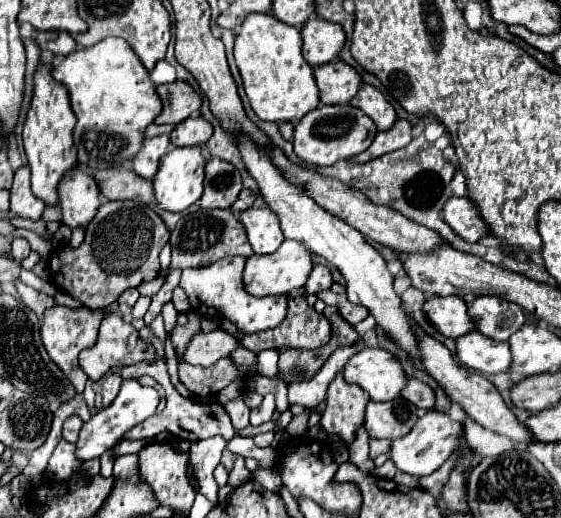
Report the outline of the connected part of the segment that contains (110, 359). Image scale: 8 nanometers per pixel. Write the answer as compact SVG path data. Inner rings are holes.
M108 314L108 316L104 316L104 320L100 324L96 344L80 352L80 366L88 374L88 378L92 378L96 382L112 366L128 366L128 364L136 364L136 362L152 362L154 356L153 346L150 343L142 342L137 330L130 323L124 322L118 314ZM129 338L138 338L135 346L129 342Z

